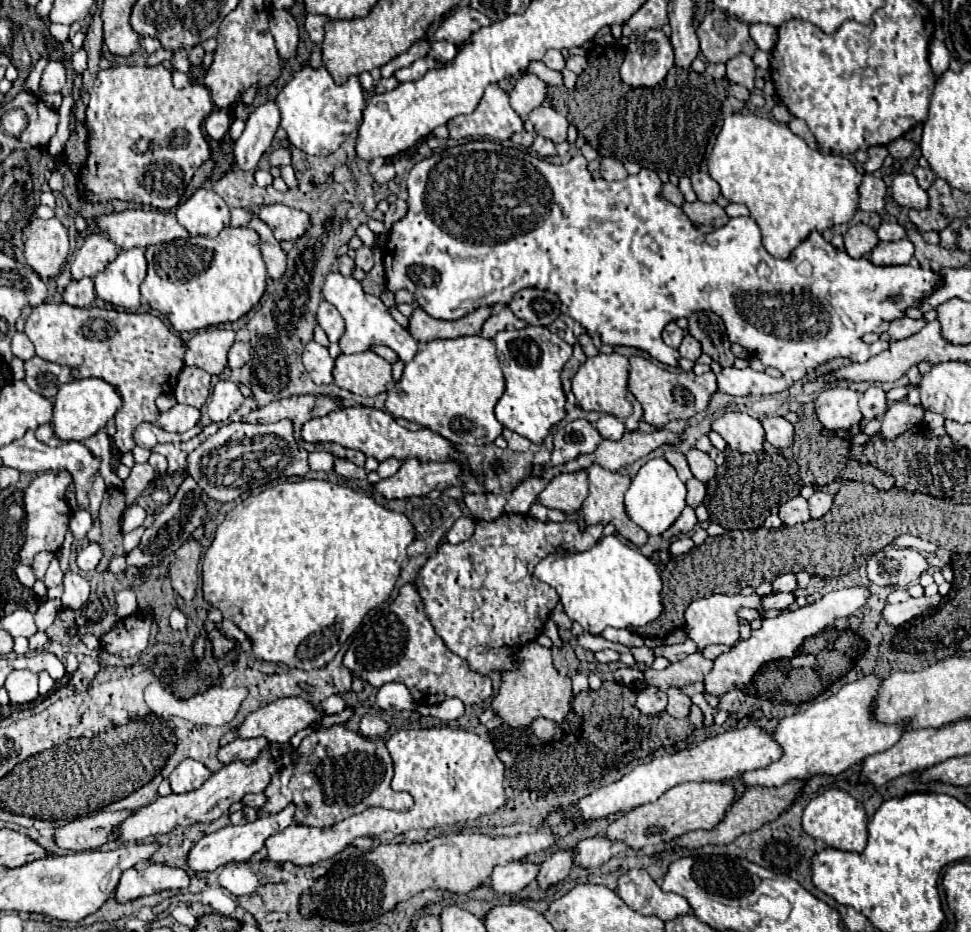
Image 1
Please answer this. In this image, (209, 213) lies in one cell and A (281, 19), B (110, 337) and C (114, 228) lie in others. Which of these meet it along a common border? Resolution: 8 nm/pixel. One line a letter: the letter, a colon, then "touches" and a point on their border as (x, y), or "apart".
A: apart
B: apart
C: touches (180, 223)

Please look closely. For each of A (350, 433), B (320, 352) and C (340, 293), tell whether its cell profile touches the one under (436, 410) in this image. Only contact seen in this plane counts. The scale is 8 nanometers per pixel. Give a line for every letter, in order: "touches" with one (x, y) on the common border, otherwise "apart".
A: touches (439, 435)
B: apart
C: touches (414, 355)

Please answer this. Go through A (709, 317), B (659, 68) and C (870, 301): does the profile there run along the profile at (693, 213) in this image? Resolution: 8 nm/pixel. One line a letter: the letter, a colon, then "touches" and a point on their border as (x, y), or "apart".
A: apart
B: apart
C: touches (687, 217)

